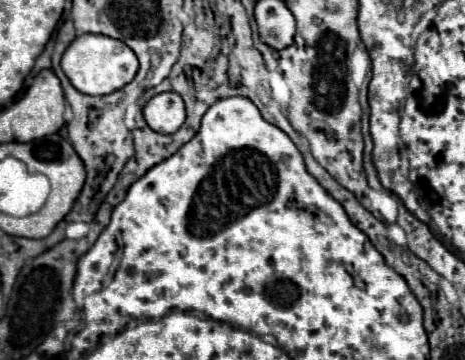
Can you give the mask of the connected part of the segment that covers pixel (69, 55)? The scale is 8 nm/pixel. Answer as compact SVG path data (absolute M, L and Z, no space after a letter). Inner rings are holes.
M79 34L65 50L61 68L79 92L89 96L103 96L129 84L139 70L139 60L135 52L121 40L103 34Z

